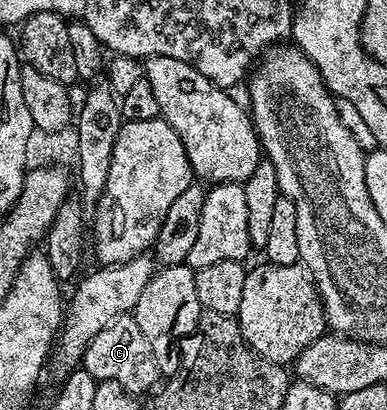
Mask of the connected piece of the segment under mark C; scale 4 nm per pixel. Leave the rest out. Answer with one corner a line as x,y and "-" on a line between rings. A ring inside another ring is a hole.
132,314
118,317
106,326
106,330
98,330
98,334
94,334
90,346
86,346
84,351
82,367
97,382
110,380
133,394
151,393
162,380
158,362
154,362
154,354
150,350
150,342
146,342
142,330
138,330
138,322

